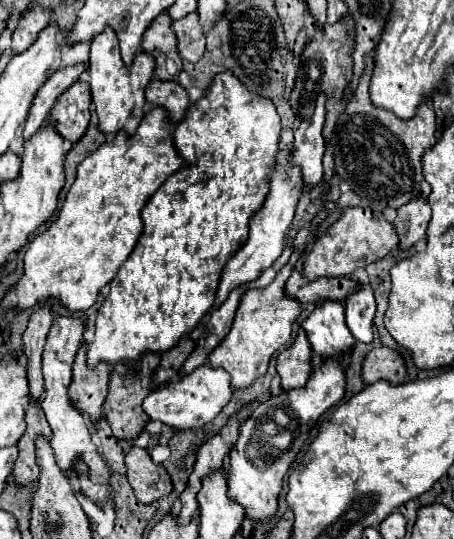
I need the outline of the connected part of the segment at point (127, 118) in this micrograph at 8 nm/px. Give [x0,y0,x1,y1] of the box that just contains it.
[90,30,154,136]

